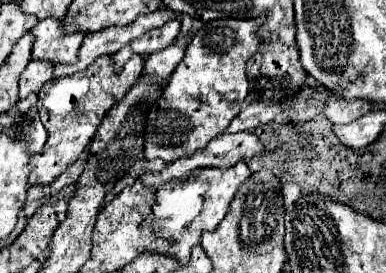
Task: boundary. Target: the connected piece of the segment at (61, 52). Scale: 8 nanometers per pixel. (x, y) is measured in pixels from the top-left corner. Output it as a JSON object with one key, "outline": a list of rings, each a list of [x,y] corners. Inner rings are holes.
{"outline":[[[42,19],[32,29],[32,35],[36,37],[32,59],[34,61],[50,61],[52,65],[64,65],[64,63],[76,63],[78,49],[84,39],[82,33],[64,33],[62,21],[58,19]]]}

